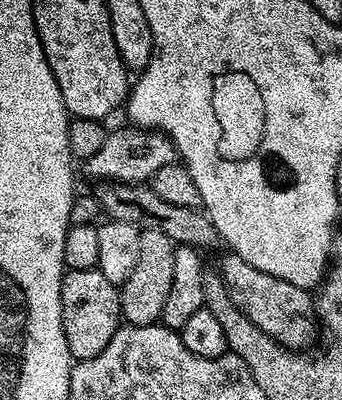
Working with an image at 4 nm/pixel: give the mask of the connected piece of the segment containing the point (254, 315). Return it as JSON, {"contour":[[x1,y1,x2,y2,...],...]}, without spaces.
{"contour":[[229,252,224,261,222,276,224,286,228,288,230,299,263,333,270,335,279,345,297,351,309,350,316,339,316,309,312,306,313,294,302,287,294,287,294,283,286,283,286,279,278,279,278,275,266,275,266,271,258,271,258,267,250,267,246,259]]}

